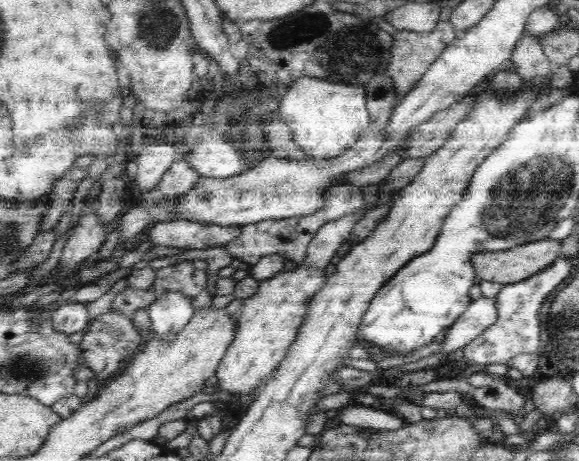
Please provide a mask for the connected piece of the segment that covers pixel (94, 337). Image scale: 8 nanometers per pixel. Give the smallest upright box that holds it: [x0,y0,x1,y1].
[79,310,141,379]

